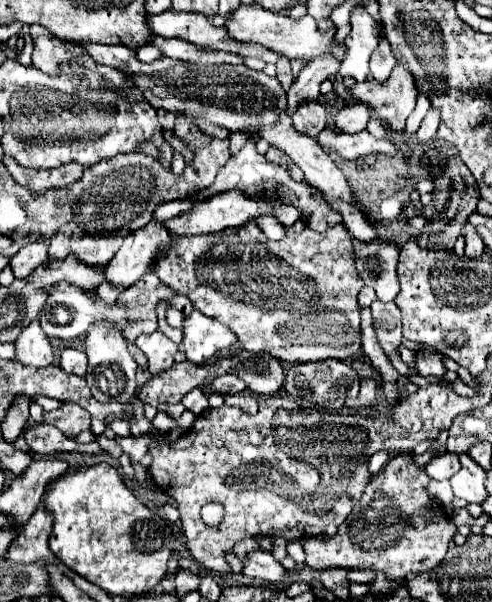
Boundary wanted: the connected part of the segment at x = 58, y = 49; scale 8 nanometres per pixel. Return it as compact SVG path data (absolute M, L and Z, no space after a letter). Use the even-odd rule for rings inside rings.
M30 25L30 35L34 41L32 65L44 73L56 73L58 65L66 57L84 55L84 49L78 43L58 41L58 37L54 37L48 29L42 29L40 25Z

